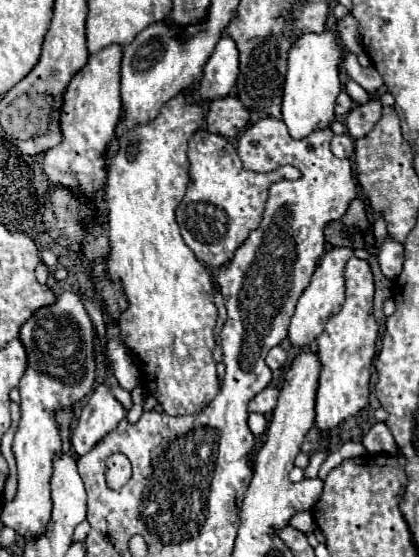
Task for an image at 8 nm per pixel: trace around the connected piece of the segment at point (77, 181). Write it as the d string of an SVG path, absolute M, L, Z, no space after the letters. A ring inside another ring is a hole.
M109 45L97 55L91 55L83 71L79 71L65 95L65 105L61 109L61 131L63 141L45 153L43 171L51 185L67 185L69 189L93 199L97 209L107 209L103 197L105 185L105 147L113 137L115 123L121 115L121 97L119 97L119 67L121 67L121 45Z

